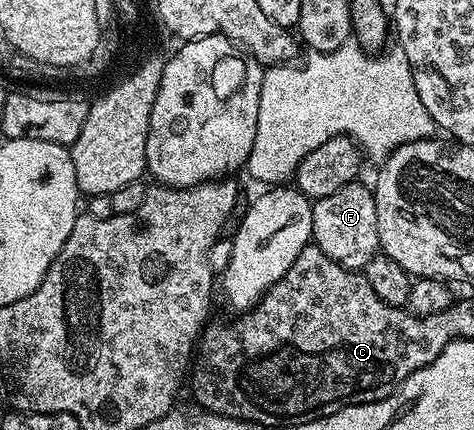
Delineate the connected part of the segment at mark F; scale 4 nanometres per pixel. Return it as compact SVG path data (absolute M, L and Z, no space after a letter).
M352 181L342 186L337 193L312 202L312 242L337 265L350 271L362 272L371 263L371 258L380 254L380 230L377 229L377 207L374 190Z

